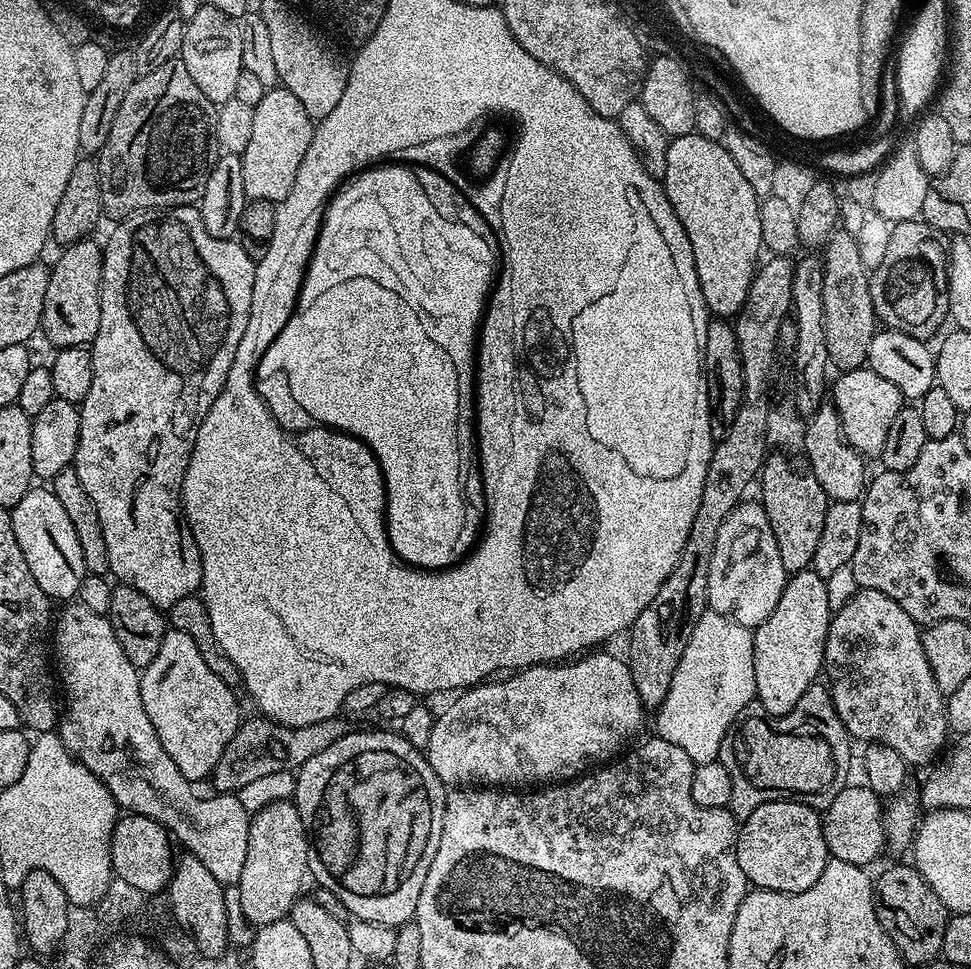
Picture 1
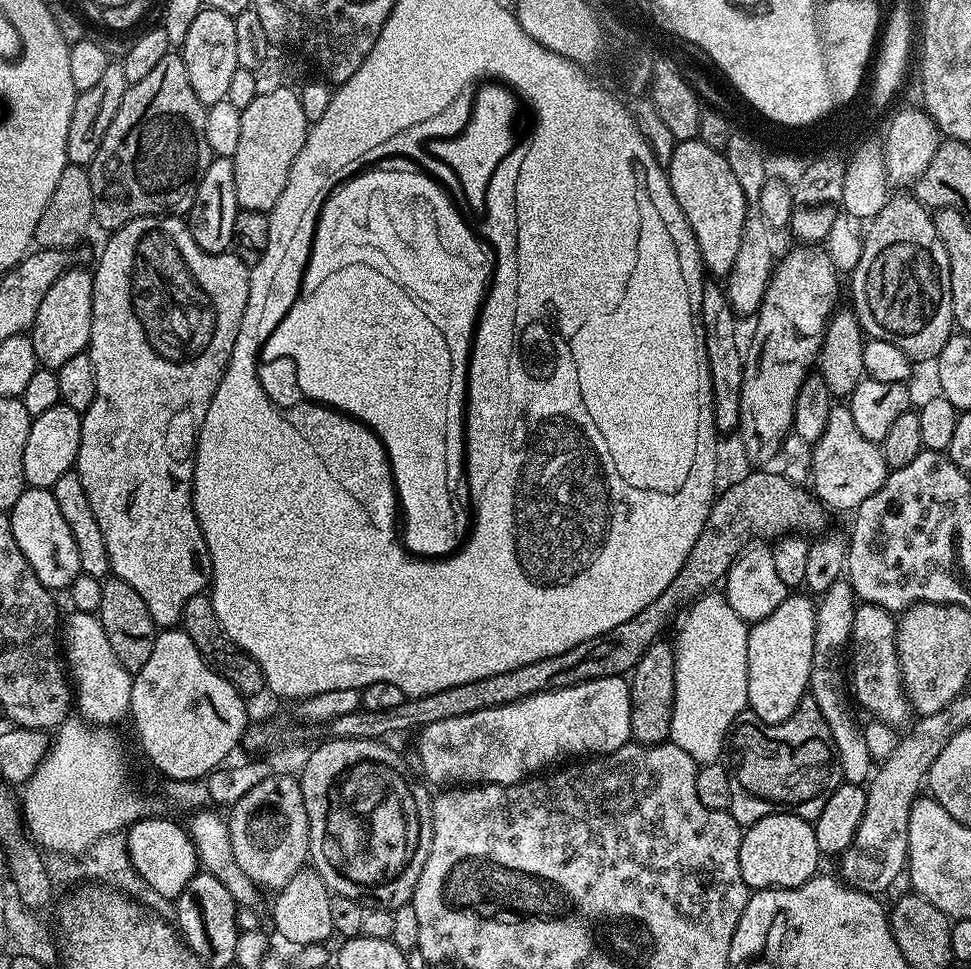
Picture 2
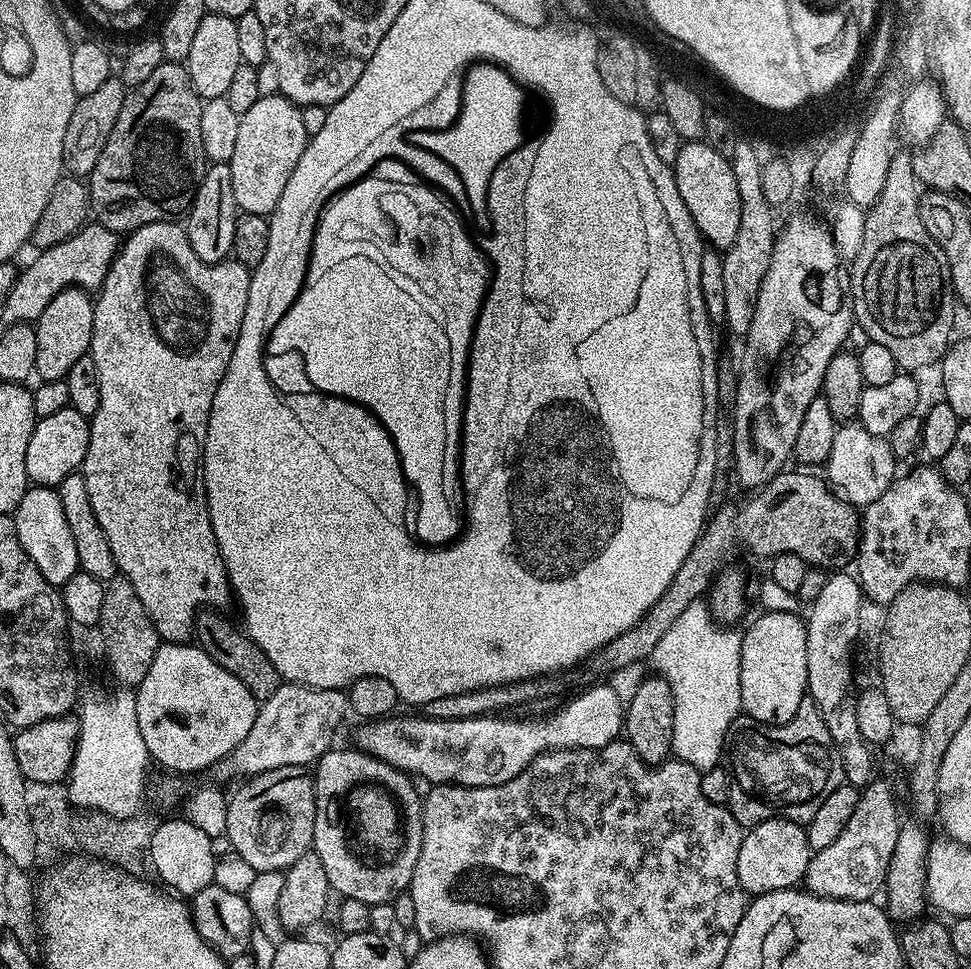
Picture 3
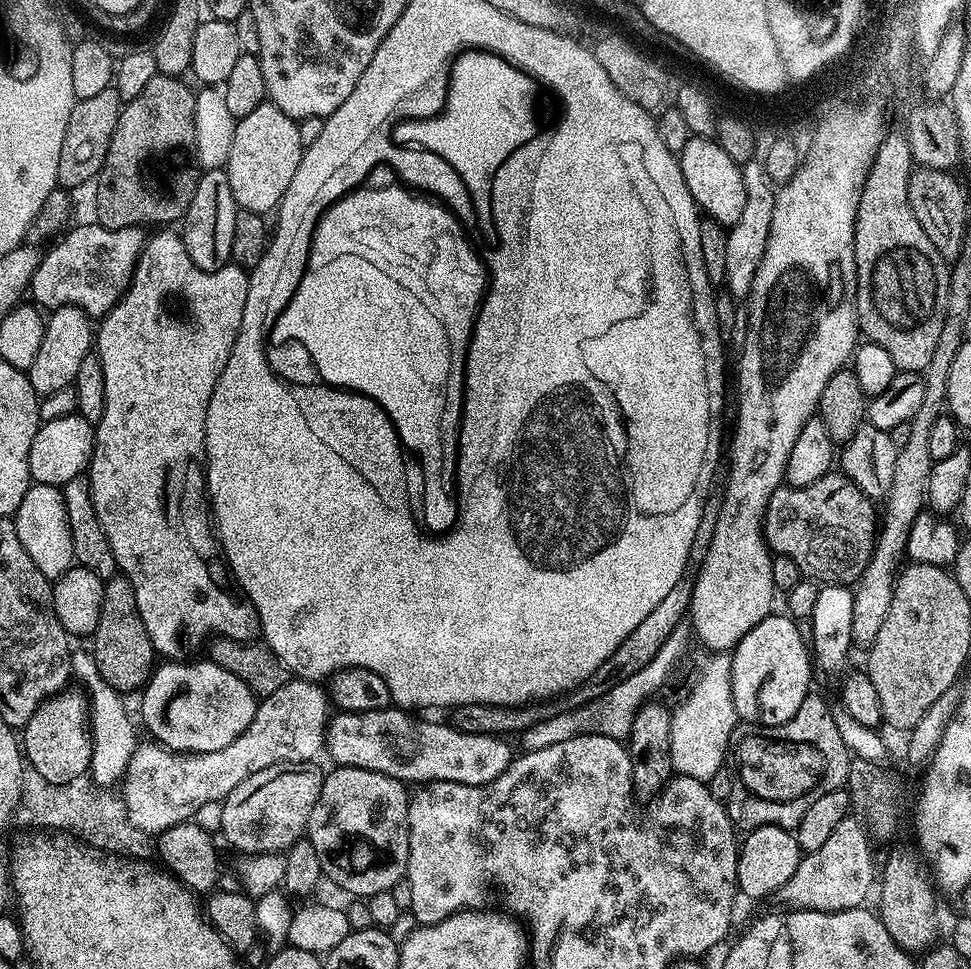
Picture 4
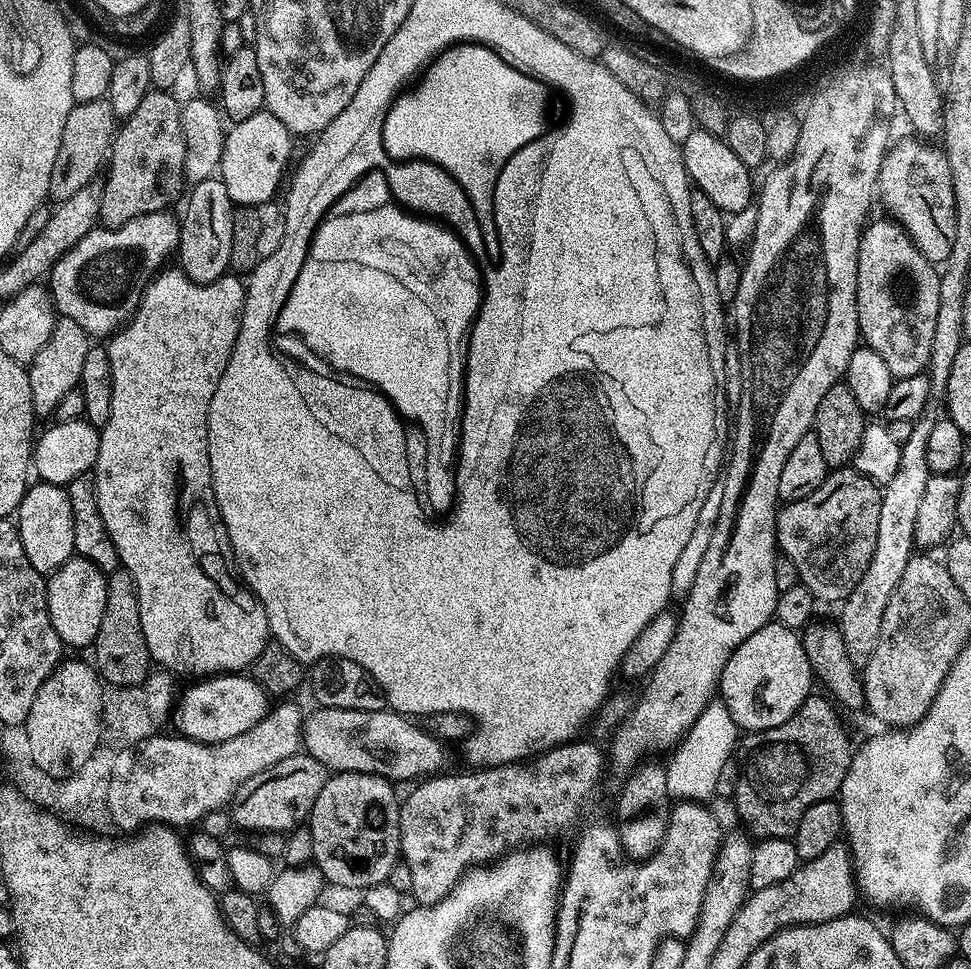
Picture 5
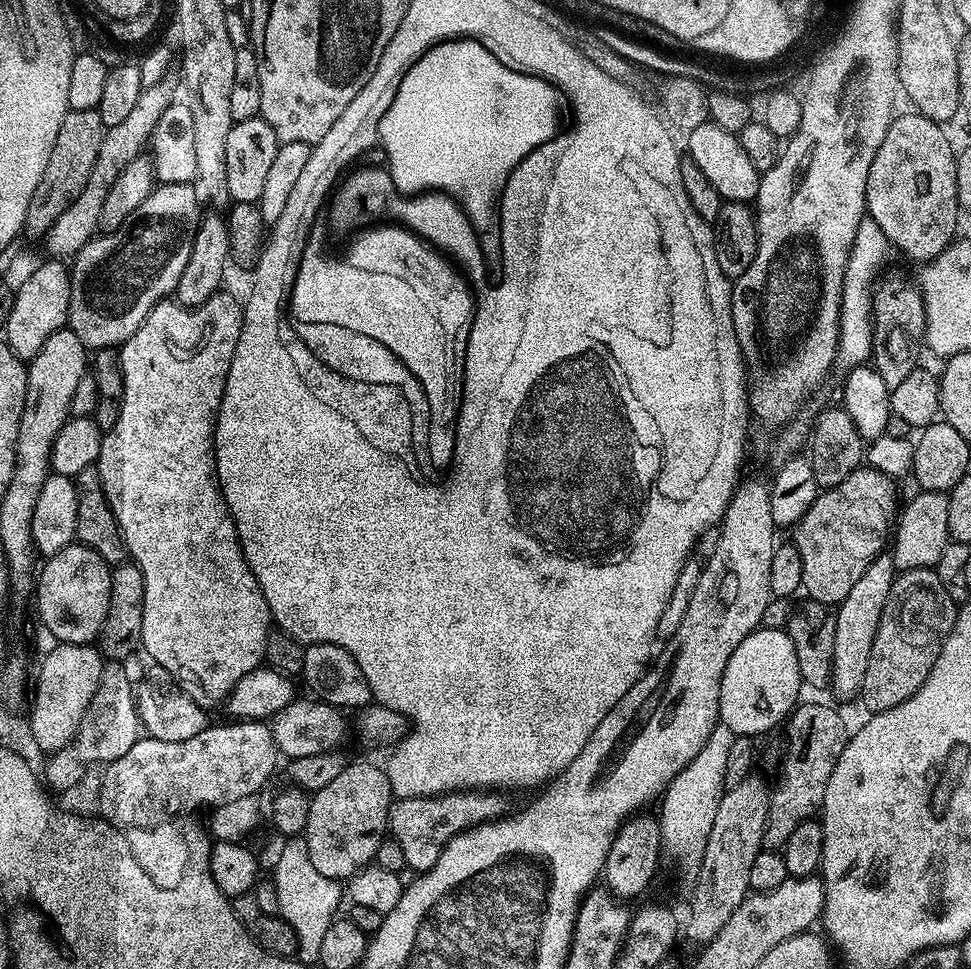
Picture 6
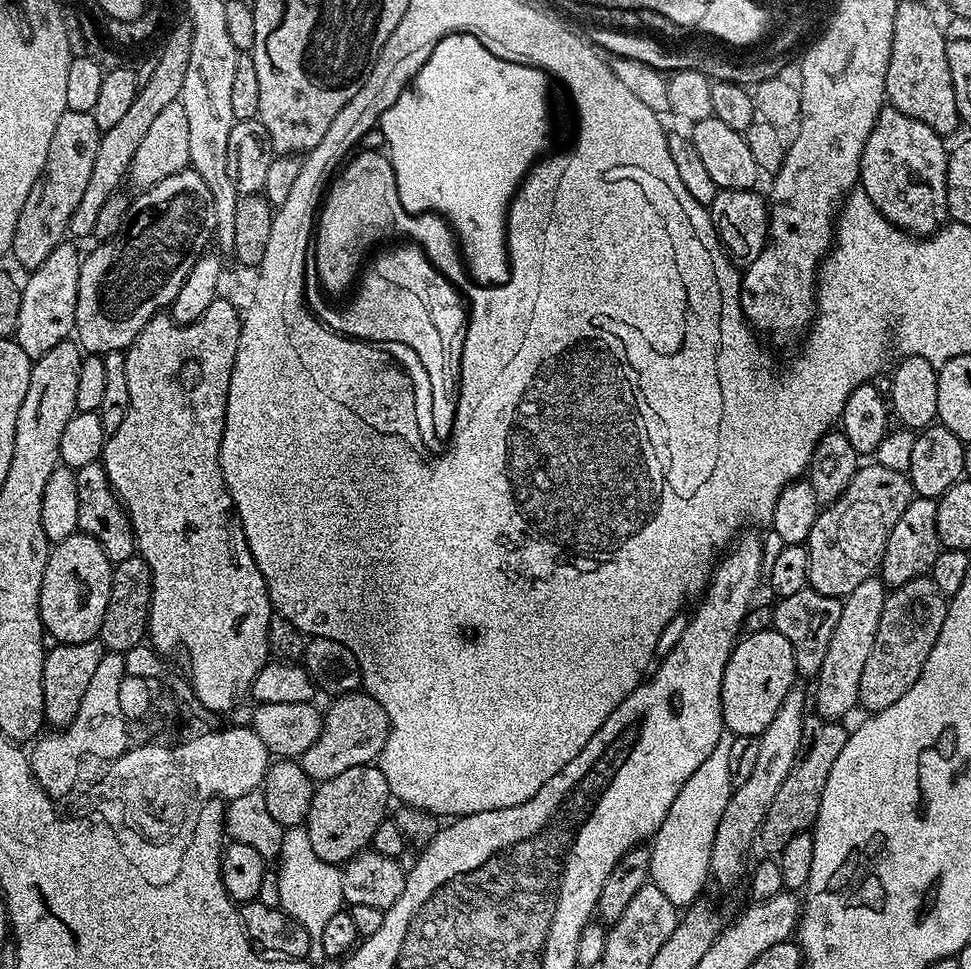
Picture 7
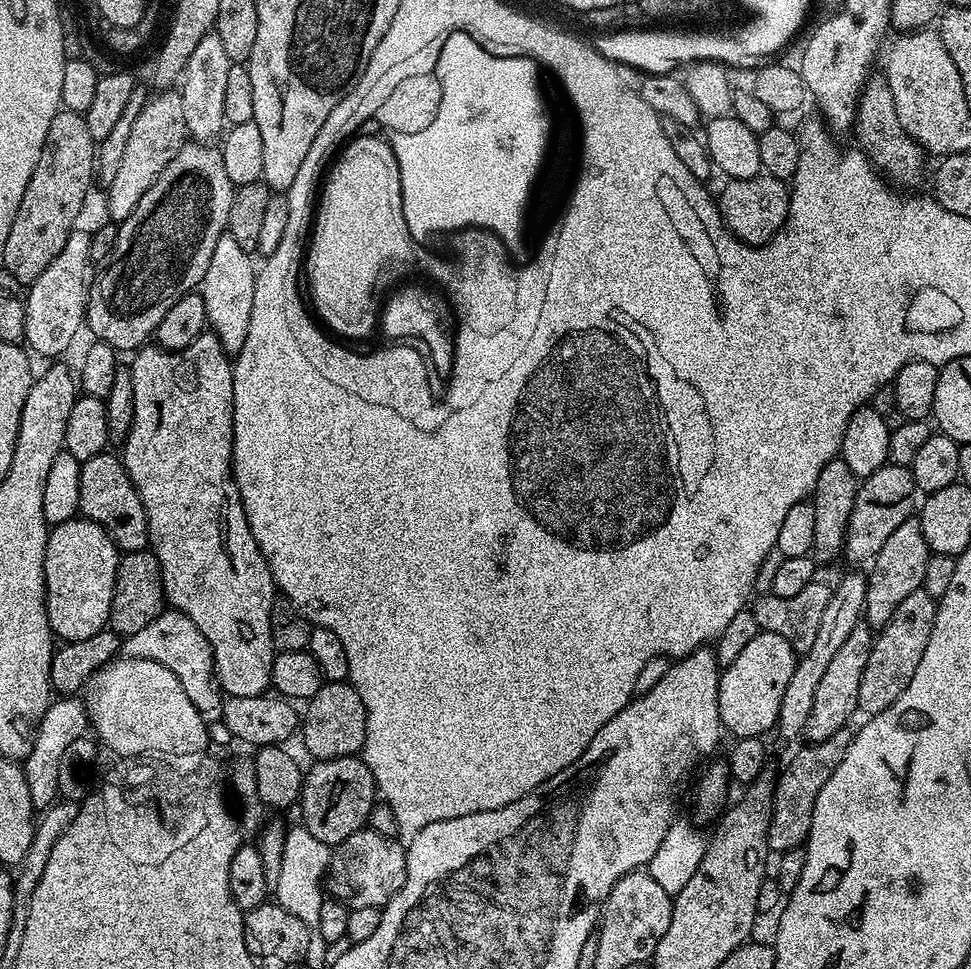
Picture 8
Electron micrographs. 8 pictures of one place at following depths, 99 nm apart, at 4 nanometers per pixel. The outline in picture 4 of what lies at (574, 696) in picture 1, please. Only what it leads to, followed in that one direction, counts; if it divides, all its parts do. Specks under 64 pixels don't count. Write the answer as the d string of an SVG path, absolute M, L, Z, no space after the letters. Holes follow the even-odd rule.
M399 706L377 712L340 712L333 715L326 731L326 752L345 768L374 770L412 786L434 780L485 784L502 774L514 758L507 739L500 736L465 734L451 723L431 724L428 720L411 720Z

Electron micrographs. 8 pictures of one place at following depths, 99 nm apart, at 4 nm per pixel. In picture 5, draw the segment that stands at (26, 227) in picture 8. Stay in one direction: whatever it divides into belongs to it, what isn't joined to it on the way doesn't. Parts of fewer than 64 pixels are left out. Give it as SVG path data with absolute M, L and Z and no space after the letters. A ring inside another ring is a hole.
M107 99L94 102L73 103L70 114L66 114L66 126L62 126L62 142L58 146L58 158L54 158L54 170L50 174L50 186L48 187L48 200L59 202L66 198L74 198L78 190L82 190L87 184L97 179L96 174L105 167L110 155L110 149L117 131L118 121L110 110Z

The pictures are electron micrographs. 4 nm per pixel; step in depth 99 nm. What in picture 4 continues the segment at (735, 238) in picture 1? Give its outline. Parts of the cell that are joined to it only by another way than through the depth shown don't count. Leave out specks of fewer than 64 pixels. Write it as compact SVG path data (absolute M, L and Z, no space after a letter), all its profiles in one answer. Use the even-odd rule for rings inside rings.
M692 136L689 138L684 149L678 153L678 159L682 170L682 178L694 198L697 209L707 219L716 220L725 226L731 226L734 222L738 222L738 218L742 215L742 210L746 206L746 186L744 185L744 173L741 165L736 164L734 158L730 158L730 154L726 154L726 150L722 150L722 146L717 144L715 139L706 136Z

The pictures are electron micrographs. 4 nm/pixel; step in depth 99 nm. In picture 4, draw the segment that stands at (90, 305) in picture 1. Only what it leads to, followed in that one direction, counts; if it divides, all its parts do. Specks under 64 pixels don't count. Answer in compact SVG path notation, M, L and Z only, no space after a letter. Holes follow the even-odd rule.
M74 306L51 309L42 334L42 346L38 346L38 354L34 354L34 366L26 369L30 386L34 386L37 396L43 398L56 390L73 387L82 358L90 355L93 348L94 324L82 309Z

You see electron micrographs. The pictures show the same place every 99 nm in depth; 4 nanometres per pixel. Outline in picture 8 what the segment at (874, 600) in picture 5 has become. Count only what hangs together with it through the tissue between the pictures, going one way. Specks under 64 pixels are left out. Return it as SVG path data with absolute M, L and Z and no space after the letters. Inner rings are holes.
M867 626L856 627L850 633L850 638L834 653L830 666L822 673L822 682L818 682L818 690L814 693L814 706L810 710L810 718L806 718L806 726L802 733L805 741L817 744L830 734L838 734L851 718L852 712L857 711L858 685L862 683L862 670L866 670L866 658L870 658L872 641L874 639L873 629Z

